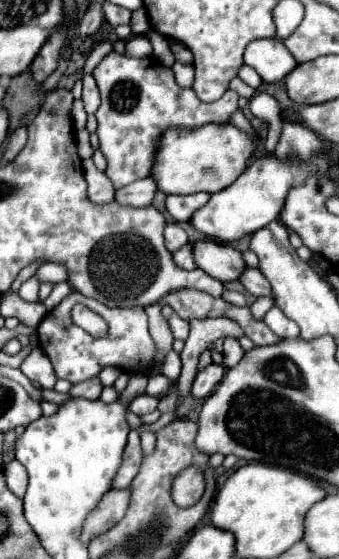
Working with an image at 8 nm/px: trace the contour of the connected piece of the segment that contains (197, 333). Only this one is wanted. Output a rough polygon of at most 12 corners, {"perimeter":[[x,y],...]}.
{"perimeter":[[194,319],[182,349],[178,393],[188,393],[200,351],[224,337],[242,337],[230,319]]}

